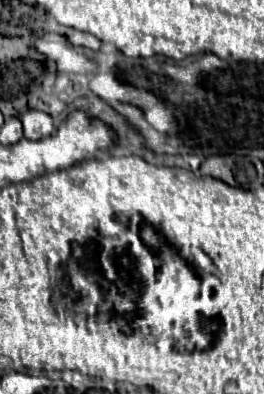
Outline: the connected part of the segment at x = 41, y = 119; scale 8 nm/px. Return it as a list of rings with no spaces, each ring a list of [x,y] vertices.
[[[26,110],[22,116],[20,116],[22,124],[24,124],[24,132],[26,132],[26,138],[40,138],[36,132],[40,134],[46,134],[52,126],[52,118],[44,112],[34,112],[34,110]]]

